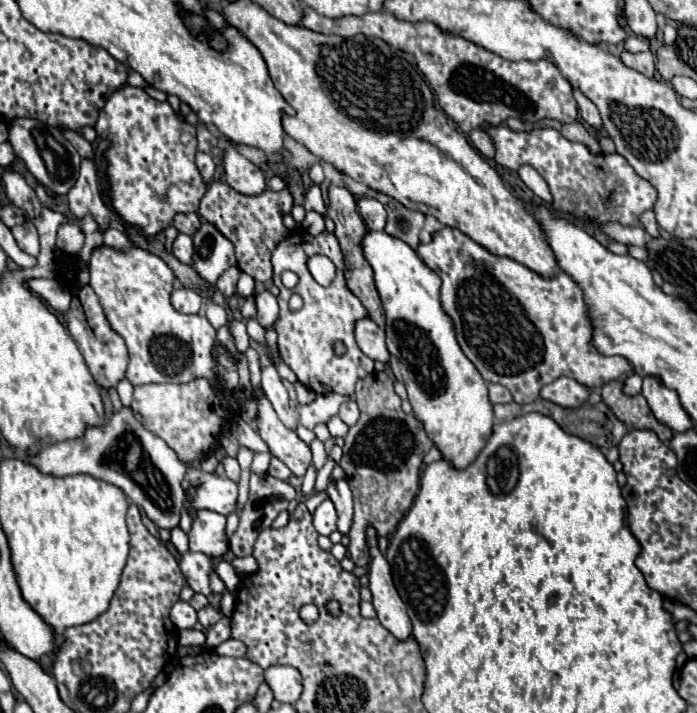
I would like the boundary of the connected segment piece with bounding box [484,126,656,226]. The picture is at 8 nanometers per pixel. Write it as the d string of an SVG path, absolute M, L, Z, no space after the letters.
M490 126L484 132L496 148L494 162L512 172L524 164L532 166L546 180L554 196L552 206L562 214L586 214L598 222L616 220L626 226L638 226L638 216L644 210L650 210L656 202L656 190L646 180L636 176L620 154L594 156L584 144L566 140L554 128L516 134L508 126Z

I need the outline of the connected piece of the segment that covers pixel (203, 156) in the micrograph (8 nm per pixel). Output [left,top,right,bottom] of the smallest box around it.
[196,152,214,184]

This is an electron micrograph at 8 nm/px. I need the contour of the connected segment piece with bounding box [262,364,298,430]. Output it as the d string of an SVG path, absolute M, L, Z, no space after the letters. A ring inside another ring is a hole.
M274 364L262 368L262 390L266 394L266 398L270 400L270 404L274 406L278 418L292 430L296 430L298 424L298 414L294 410L290 410L288 406L288 392L278 376L278 370Z

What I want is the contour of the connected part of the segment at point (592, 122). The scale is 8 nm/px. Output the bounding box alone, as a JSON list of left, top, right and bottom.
[574,90,602,132]

